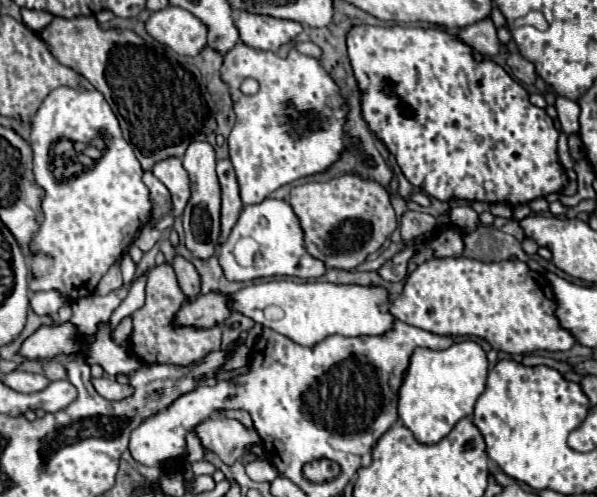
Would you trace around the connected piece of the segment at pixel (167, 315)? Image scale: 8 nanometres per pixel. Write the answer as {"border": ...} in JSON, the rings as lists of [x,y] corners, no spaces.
{"border":[[[171,264],[155,266],[147,278],[147,300],[145,304],[131,316],[133,332],[131,332],[131,352],[139,358],[141,364],[173,364],[173,366],[195,366],[195,362],[203,362],[203,358],[211,350],[221,348],[221,328],[213,326],[207,330],[199,330],[195,326],[175,326],[173,318],[179,308],[187,302],[181,292],[175,270]]]}

